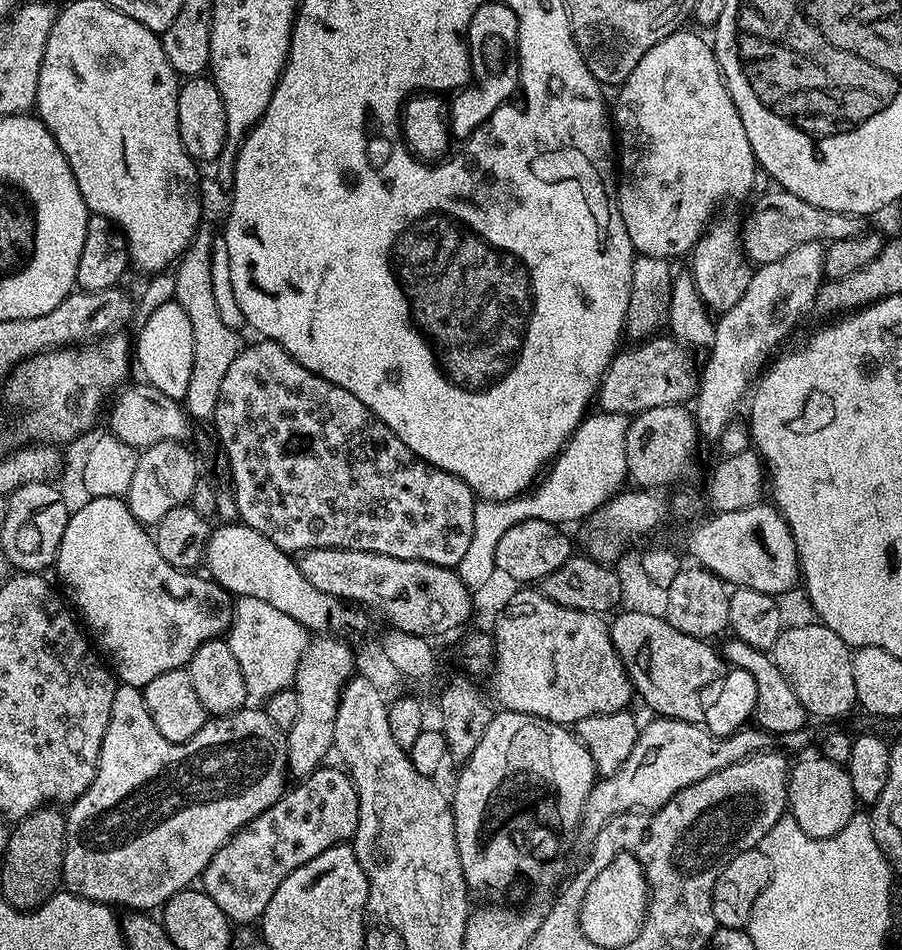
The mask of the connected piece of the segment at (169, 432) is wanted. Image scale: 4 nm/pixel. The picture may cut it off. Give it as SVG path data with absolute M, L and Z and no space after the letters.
M147 382L139 383L129 383L115 393L106 412L107 431L137 450L143 450L167 440L187 441L190 420L185 409L177 401L166 398L162 390L150 386Z

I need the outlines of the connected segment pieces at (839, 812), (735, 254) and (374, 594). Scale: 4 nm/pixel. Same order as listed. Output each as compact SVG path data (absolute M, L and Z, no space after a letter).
M819 754L797 764L795 761L788 773L788 808L800 829L810 838L821 840L838 834L858 812L858 801L847 767L830 762Z
M732 216L713 219L705 228L703 236L690 253L692 269L690 275L698 294L708 307L709 313L721 314L733 309L750 285L753 265L744 255L744 237L741 225Z
M311 548L299 553L298 563L306 582L311 582L317 590L322 590L322 594L336 596L339 600L351 602L364 610L376 608L377 614L382 619L389 620L395 631L404 632L407 636L444 636L455 628L463 629L463 624L472 616L473 593L464 585L456 568L443 568L430 562L390 558L390 554L359 552L345 548Z

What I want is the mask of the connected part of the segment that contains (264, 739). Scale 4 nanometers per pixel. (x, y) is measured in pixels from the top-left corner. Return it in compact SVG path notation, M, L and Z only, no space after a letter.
M120 684L114 694L114 702L110 705L110 722L106 726L106 734L102 738L102 750L98 758L98 766L94 774L94 782L76 800L71 801L72 808L66 812L64 853L61 862L62 884L67 891L76 896L81 896L87 900L93 900L99 904L117 906L121 904L124 910L156 910L170 899L176 892L197 883L196 879L202 877L208 872L208 863L210 858L221 846L223 846L235 832L245 828L255 816L262 814L274 802L278 802L280 797L286 791L284 779L289 779L288 770L288 741L285 733L265 714L263 707L245 706L236 712L231 712L225 716L212 716L205 719L202 730L194 734L186 742L170 742L158 734L158 726L150 718L146 710L146 702L141 689L130 686L129 684Z

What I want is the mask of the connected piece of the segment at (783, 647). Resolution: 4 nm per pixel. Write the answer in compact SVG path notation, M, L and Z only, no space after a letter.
M796 624L786 626L778 634L778 642L770 650L774 666L778 666L782 678L790 682L790 690L798 694L798 702L807 710L809 717L825 716L832 720L835 716L844 716L851 708L857 707L854 690L853 649L849 648L834 630L825 624Z

